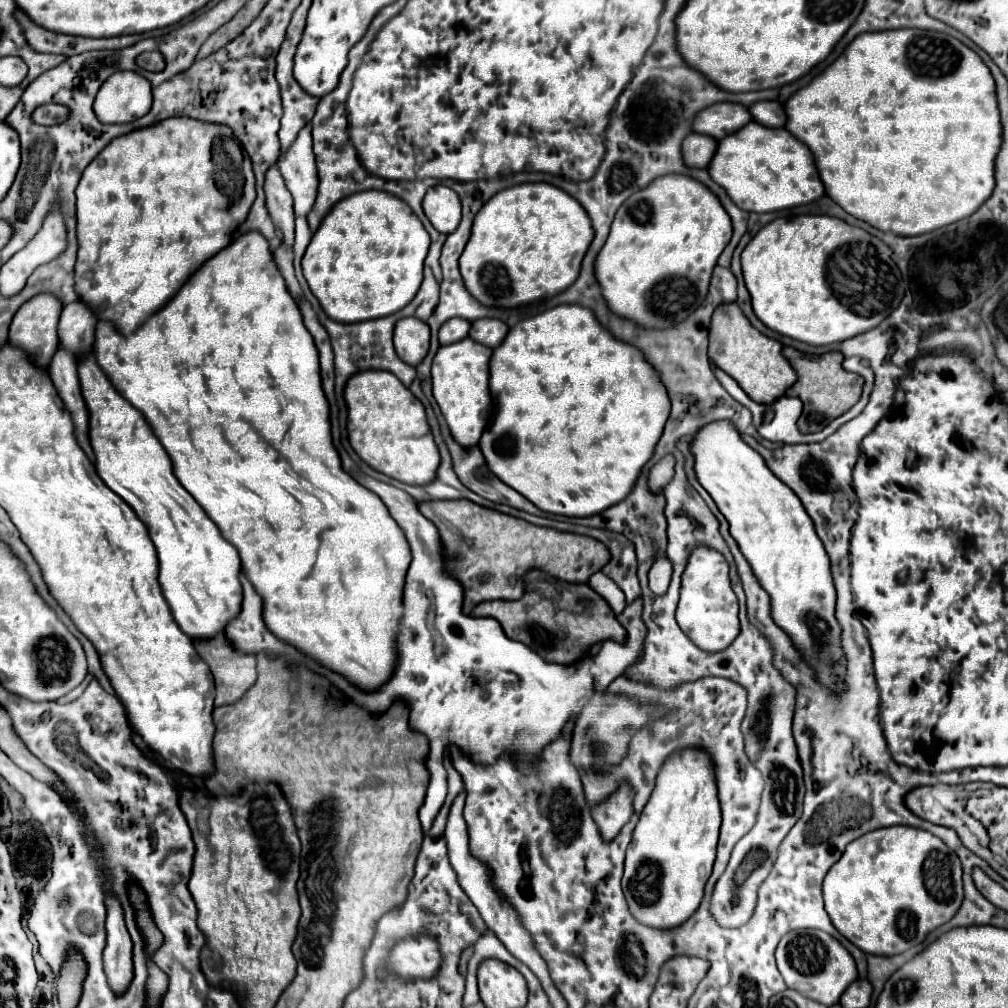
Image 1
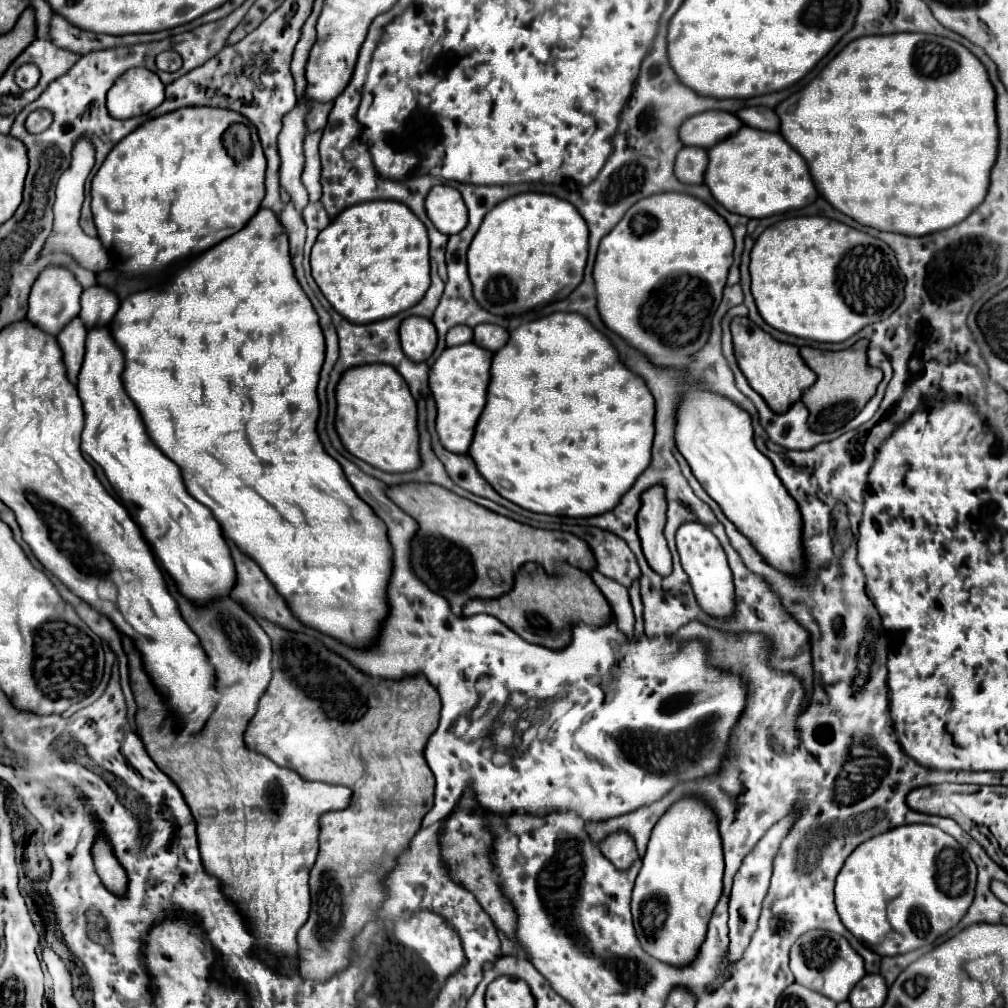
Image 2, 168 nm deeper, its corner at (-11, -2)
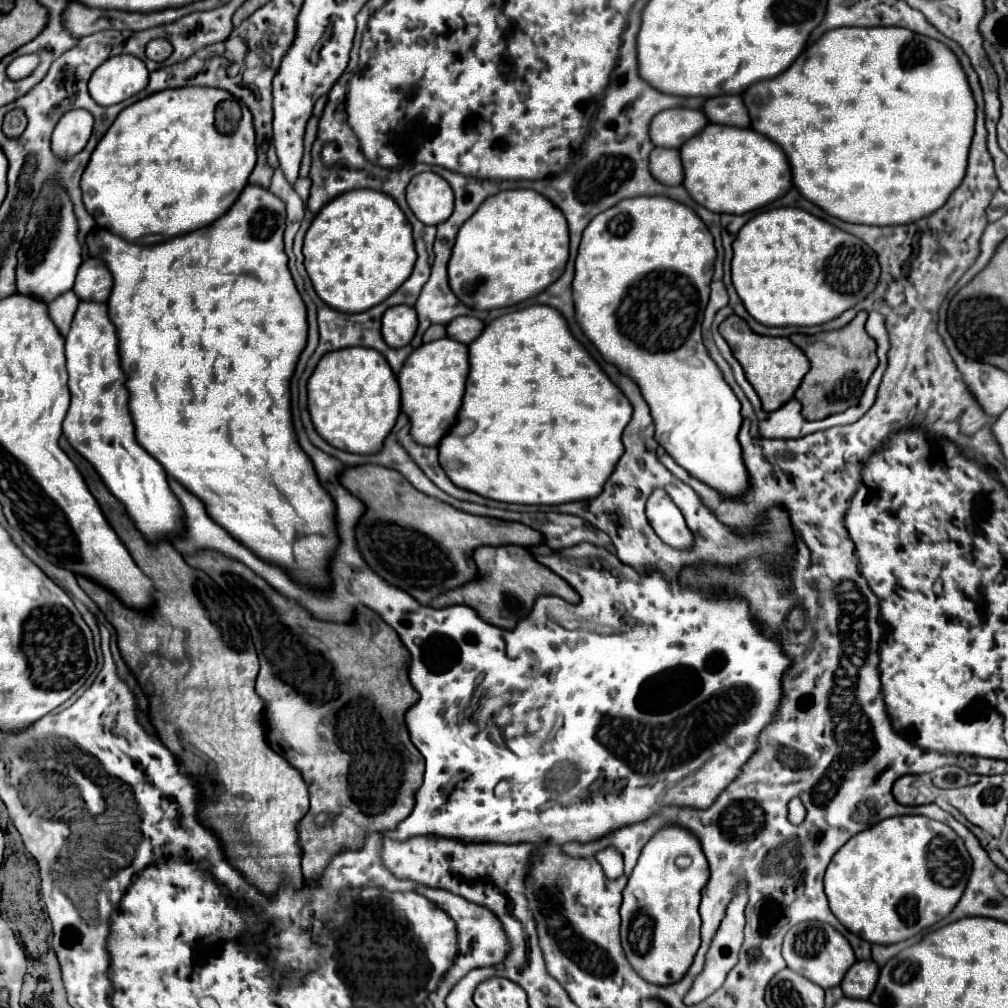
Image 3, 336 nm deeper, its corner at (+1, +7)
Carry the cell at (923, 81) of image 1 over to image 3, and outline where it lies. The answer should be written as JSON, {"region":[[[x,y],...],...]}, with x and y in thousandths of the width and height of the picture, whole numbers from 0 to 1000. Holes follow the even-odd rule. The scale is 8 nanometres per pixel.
{"region":[[[833,27],[833,29],[825,29],[825,31],[819,31],[806,47],[802,47],[778,72],[774,72],[772,76],[768,78],[762,78],[762,80],[754,80],[750,84],[744,84],[738,92],[738,102],[744,110],[744,116],[746,116],[746,128],[760,134],[762,138],[766,138],[768,142],[772,142],[782,160],[784,160],[784,166],[786,166],[786,182],[790,184],[790,188],[806,201],[810,201],[812,205],[815,205],[819,211],[827,213],[827,215],[833,215],[835,219],[841,219],[841,221],[857,221],[857,223],[899,223],[899,221],[905,221],[905,219],[911,219],[913,215],[919,215],[919,213],[925,213],[929,207],[933,207],[937,203],[937,199],[944,193],[944,188],[948,188],[952,184],[952,180],[956,178],[956,168],[960,166],[960,144],[964,144],[964,128],[966,128],[966,122],[968,122],[968,100],[964,96],[964,90],[960,88],[960,76],[950,61],[950,57],[933,41],[929,39],[923,39],[923,37],[917,37],[913,33],[905,33],[903,29],[893,29],[893,27]]]}

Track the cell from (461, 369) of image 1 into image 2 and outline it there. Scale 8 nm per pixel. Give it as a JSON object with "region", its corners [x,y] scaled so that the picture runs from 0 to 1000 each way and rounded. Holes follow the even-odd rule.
{"region":[[[470,339],[456,341],[442,345],[437,355],[431,359],[431,363],[425,367],[425,383],[433,397],[433,429],[438,438],[438,442],[444,448],[450,450],[462,450],[468,427],[472,425],[472,419],[480,407],[482,399],[482,385],[486,379],[486,359],[488,349],[476,347]]]}

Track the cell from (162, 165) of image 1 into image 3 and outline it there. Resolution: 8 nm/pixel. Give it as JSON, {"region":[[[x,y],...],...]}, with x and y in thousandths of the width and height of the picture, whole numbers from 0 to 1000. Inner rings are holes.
{"region":[[[210,86],[167,88],[167,90],[153,92],[153,94],[145,96],[145,98],[141,98],[141,100],[125,106],[115,116],[115,120],[111,122],[111,126],[105,130],[105,134],[99,138],[99,142],[95,144],[95,148],[93,148],[93,152],[89,156],[87,168],[81,172],[79,188],[81,188],[81,199],[83,199],[85,209],[93,215],[93,219],[95,219],[95,223],[99,227],[107,227],[109,231],[119,233],[119,235],[123,235],[123,239],[130,239],[131,241],[135,241],[135,243],[155,243],[155,241],[167,239],[171,235],[185,233],[188,229],[194,229],[194,227],[200,227],[204,223],[208,223],[210,219],[214,219],[216,215],[220,215],[232,203],[232,199],[238,195],[238,191],[246,184],[246,176],[248,176],[248,172],[250,172],[250,168],[254,164],[254,160],[252,160],[252,154],[254,154],[252,136],[248,136],[248,138],[234,138],[232,136],[232,140],[228,140],[226,134],[244,136],[244,106],[240,106],[240,102],[234,96],[230,96],[226,90],[222,90],[222,88],[210,88]]]}

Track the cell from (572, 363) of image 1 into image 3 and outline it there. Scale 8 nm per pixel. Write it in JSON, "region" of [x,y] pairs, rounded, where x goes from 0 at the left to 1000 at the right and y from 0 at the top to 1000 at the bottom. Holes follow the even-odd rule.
{"region":[[[528,303],[528,305],[508,309],[508,311],[502,311],[494,316],[490,316],[488,320],[482,322],[478,332],[470,340],[466,340],[466,372],[462,378],[462,390],[460,390],[458,404],[456,404],[456,416],[468,418],[470,428],[464,432],[444,430],[437,438],[437,443],[435,443],[437,445],[437,459],[442,465],[444,473],[454,483],[460,483],[464,487],[470,487],[470,489],[476,489],[480,493],[500,497],[500,499],[556,501],[556,499],[579,497],[579,495],[591,493],[591,489],[595,489],[595,485],[599,485],[599,477],[607,471],[611,457],[619,449],[619,439],[615,438],[615,434],[617,434],[619,422],[623,422],[623,418],[627,416],[627,402],[615,390],[615,386],[611,386],[611,382],[607,382],[603,372],[593,364],[593,360],[585,354],[585,350],[569,336],[569,332],[565,330],[563,320],[558,314],[558,311],[550,305],[544,305],[544,303]]]}

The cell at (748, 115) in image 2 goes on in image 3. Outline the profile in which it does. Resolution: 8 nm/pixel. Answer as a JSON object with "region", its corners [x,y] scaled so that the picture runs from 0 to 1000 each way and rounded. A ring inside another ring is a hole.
{"region":[[[734,94],[706,96],[698,102],[696,110],[704,118],[704,122],[730,124],[730,126],[744,126],[744,122],[746,122],[746,118],[742,116],[742,108]]]}

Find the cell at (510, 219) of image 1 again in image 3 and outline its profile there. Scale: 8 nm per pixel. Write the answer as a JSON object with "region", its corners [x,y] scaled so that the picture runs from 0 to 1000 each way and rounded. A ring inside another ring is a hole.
{"region":[[[528,188],[496,189],[456,225],[444,261],[446,285],[460,303],[470,307],[506,305],[554,279],[563,261],[563,247],[563,221],[540,193]]]}

